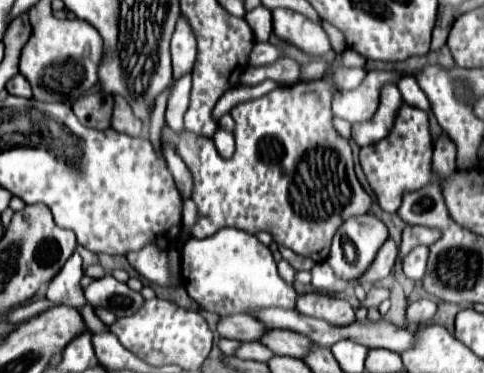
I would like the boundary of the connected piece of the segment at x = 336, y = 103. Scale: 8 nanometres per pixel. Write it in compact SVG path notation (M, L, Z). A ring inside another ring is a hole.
M370 71L364 81L352 91L338 91L332 99L332 113L350 123L368 121L380 103L380 87L384 83L398 81L398 73L390 71Z

